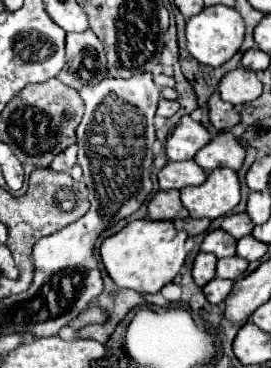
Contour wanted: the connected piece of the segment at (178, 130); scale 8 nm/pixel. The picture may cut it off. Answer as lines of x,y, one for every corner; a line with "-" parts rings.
187,115
179,119
173,133
167,137
165,151
171,161
187,161
187,159
193,159
195,153
201,147
205,147
209,141
211,141
209,131

